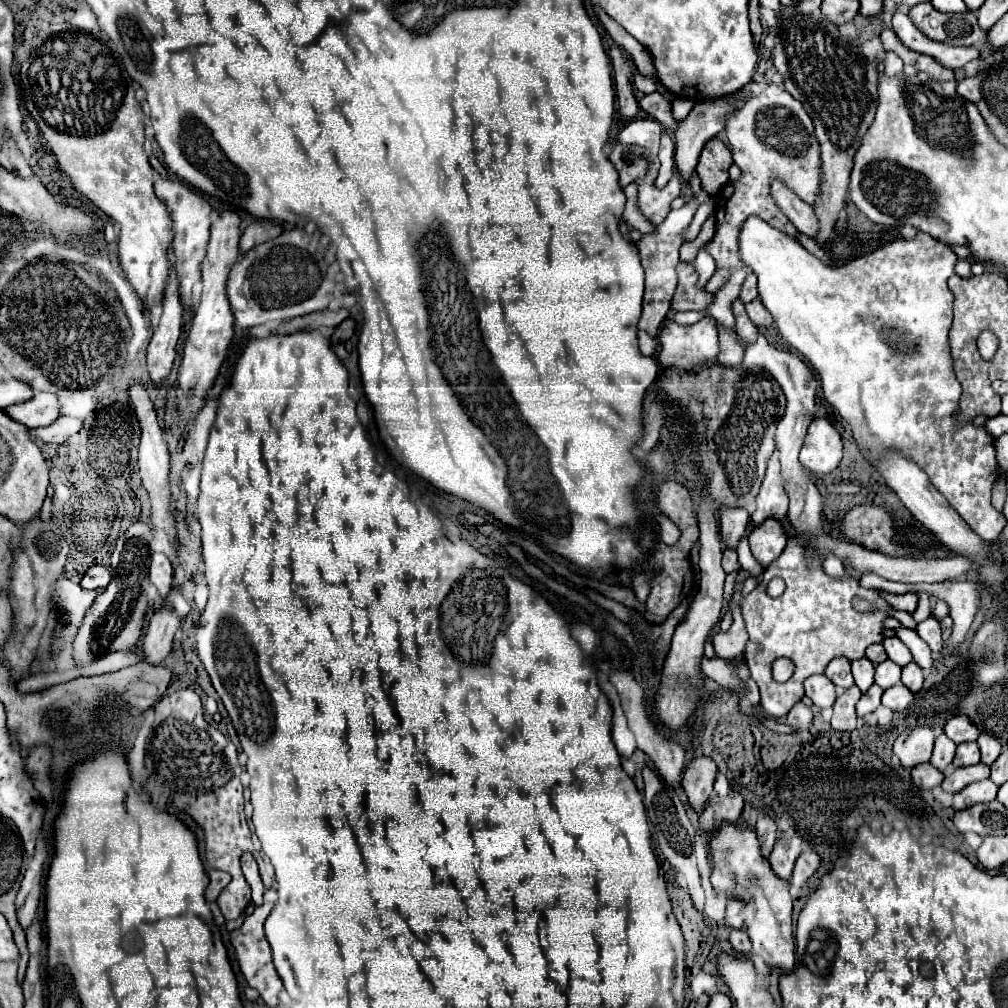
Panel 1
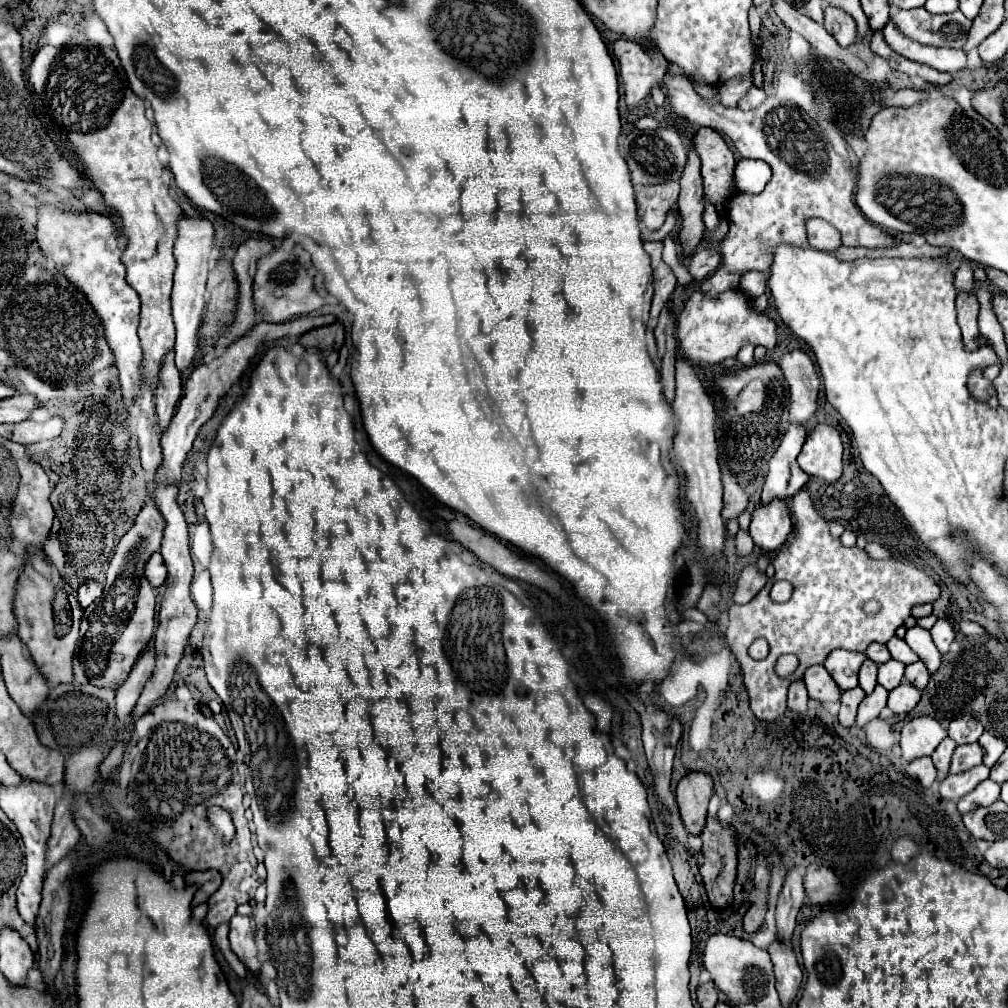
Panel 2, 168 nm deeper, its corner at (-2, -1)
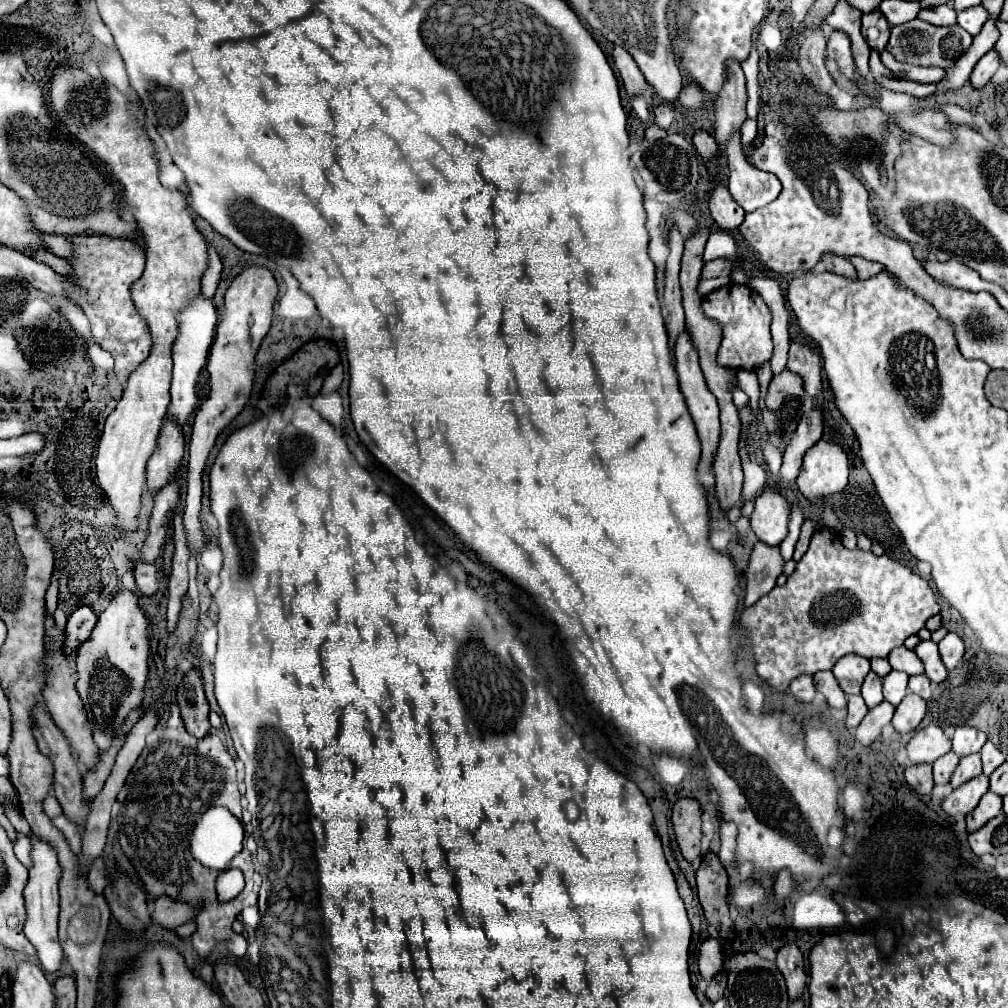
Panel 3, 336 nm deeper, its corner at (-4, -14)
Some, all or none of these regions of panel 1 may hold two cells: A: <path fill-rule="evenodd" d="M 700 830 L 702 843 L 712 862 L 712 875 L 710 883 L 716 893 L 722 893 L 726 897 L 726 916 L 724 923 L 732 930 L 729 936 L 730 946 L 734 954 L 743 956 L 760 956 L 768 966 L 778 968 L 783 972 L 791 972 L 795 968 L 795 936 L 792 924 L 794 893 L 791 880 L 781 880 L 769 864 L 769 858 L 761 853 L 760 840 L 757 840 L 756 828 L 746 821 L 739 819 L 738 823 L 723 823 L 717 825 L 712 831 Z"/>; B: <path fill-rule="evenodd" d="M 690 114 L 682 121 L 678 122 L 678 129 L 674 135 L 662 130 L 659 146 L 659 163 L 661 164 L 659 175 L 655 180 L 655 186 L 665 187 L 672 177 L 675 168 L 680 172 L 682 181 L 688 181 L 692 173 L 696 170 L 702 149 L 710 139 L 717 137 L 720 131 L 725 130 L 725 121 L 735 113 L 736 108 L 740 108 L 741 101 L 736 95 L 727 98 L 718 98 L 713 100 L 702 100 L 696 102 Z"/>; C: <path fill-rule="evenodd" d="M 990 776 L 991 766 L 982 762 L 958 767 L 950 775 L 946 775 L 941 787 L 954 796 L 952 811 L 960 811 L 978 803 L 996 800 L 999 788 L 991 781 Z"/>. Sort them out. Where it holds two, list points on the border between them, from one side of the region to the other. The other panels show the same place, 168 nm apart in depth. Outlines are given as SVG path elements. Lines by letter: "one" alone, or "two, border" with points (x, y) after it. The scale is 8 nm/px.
A: two, border (732, 930), (741, 929), (747, 935), (750, 941), (751, 954)
B: two, border (674, 135), (673, 159), (675, 167)
C: two, border (989, 778), (975, 780), (953, 794)

